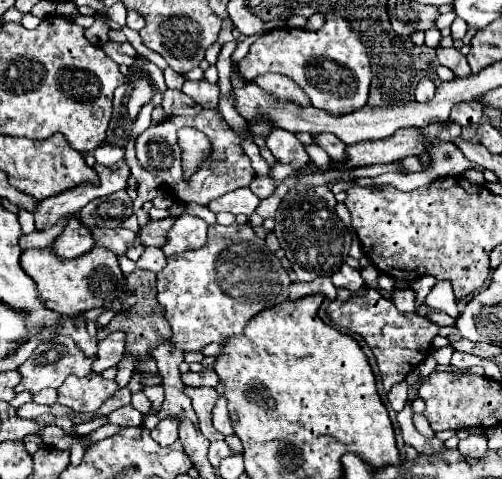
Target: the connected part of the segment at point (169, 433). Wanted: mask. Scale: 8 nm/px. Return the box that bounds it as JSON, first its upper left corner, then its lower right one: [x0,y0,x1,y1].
[151,416,179,446]

